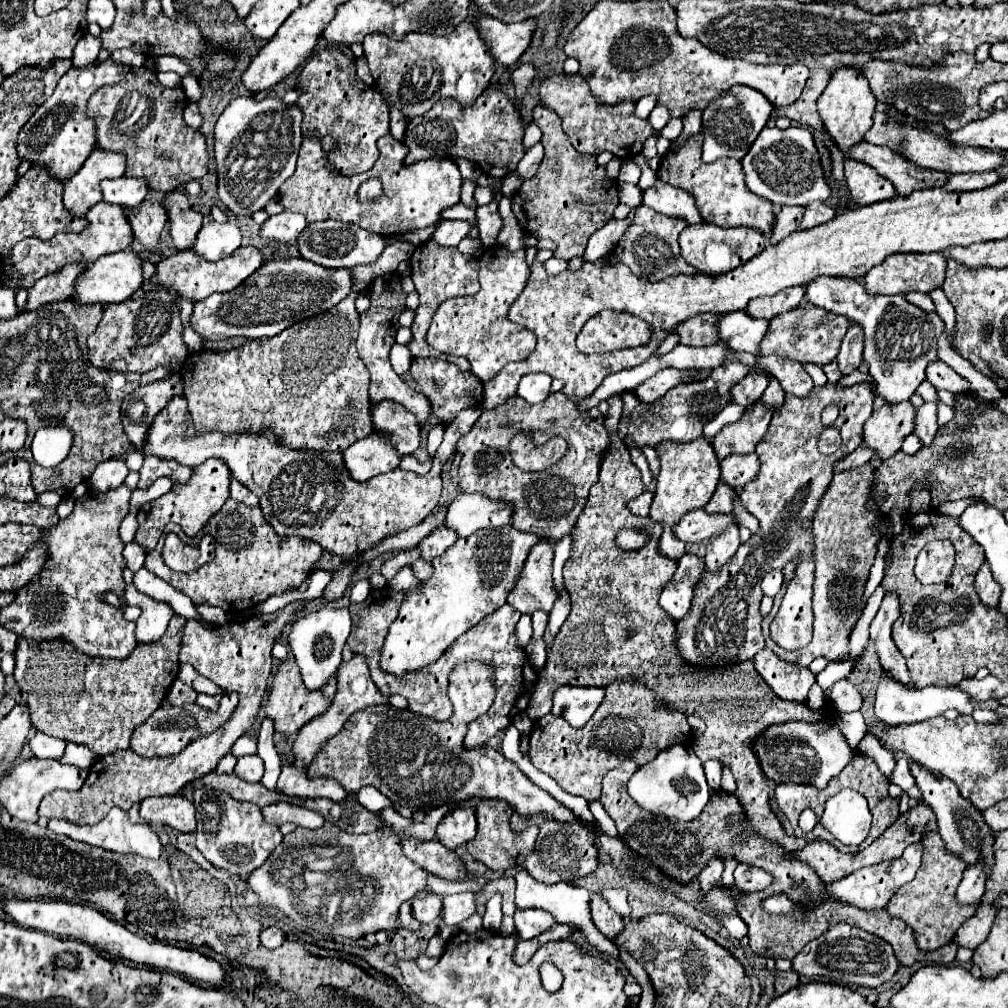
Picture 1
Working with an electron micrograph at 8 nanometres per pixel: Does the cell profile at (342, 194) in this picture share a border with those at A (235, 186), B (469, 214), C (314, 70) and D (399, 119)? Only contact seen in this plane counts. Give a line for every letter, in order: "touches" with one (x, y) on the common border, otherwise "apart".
A: touches (295, 166)
B: touches (447, 208)
C: touches (331, 162)
D: touches (395, 138)

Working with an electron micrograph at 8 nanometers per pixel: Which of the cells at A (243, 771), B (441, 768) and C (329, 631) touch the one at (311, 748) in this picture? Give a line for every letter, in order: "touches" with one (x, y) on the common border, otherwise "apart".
A: apart
B: touches (342, 727)
C: touches (338, 667)

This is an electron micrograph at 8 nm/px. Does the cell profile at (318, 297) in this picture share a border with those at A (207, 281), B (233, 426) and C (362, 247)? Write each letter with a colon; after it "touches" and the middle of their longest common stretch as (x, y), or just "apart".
A: touches (233, 288)
B: touches (299, 320)
C: touches (325, 266)

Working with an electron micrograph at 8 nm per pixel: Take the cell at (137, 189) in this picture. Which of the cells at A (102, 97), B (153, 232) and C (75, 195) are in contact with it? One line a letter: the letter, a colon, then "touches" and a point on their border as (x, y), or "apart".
A: touches (139, 177)
B: touches (134, 205)
C: touches (104, 179)

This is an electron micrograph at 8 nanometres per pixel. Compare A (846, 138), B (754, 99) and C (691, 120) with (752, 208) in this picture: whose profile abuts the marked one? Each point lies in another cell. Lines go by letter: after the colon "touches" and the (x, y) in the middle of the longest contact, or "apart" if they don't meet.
A: apart
B: touches (717, 158)
C: touches (688, 137)

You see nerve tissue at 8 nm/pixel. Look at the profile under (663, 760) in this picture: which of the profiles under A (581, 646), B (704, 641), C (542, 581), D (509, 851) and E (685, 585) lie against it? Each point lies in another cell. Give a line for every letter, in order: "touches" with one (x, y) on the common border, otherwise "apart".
A: touches (696, 754)
B: apart
C: apart
D: apart
E: apart

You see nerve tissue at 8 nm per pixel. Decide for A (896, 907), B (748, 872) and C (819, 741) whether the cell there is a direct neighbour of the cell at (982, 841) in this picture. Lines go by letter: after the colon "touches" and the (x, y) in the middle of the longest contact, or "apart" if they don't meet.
A: touches (949, 850)
B: apart
C: apart

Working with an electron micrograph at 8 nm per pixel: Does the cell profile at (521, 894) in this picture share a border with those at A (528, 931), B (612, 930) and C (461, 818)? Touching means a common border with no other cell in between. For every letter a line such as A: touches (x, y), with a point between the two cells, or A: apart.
A: touches (543, 909)
B: touches (595, 924)
C: apart

